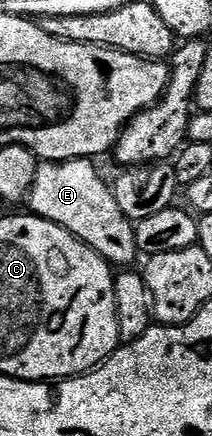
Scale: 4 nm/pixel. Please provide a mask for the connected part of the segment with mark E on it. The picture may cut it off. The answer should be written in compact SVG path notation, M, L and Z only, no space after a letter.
M68 159L65 163L42 162L29 191L28 210L40 219L58 223L70 231L114 268L132 268L136 264L133 262L139 259L134 220L128 219L123 209L119 209L112 186L101 180L95 164L88 159Z

